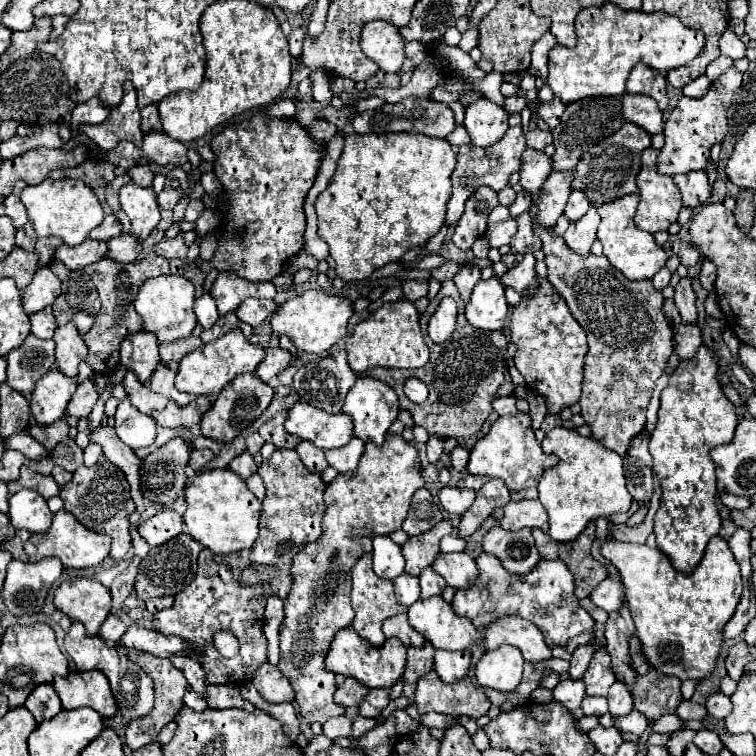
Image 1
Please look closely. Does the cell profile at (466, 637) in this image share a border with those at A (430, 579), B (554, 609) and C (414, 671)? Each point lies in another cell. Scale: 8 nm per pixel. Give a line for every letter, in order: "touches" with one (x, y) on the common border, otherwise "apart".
A: touches (431, 596)
B: touches (464, 617)
C: touches (431, 644)

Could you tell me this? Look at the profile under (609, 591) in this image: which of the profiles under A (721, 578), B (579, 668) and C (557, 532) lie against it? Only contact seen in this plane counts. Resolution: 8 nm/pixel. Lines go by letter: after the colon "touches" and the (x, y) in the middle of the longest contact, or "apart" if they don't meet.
A: touches (625, 591)
B: apart
C: apart

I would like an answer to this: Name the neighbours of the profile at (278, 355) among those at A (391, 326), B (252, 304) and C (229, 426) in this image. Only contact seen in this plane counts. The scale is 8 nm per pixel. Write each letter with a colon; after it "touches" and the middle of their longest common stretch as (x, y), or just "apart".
A: apart
B: apart
C: touches (259, 378)

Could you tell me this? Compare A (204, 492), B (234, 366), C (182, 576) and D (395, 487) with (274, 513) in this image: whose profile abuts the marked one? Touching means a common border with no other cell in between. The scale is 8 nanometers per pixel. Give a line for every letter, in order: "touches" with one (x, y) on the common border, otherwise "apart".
A: touches (241, 549)
B: apart
C: touches (193, 576)
D: touches (308, 543)

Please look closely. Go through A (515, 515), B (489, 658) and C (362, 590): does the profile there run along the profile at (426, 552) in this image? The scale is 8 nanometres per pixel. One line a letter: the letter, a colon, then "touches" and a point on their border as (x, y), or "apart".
A: apart
B: apart
C: apart

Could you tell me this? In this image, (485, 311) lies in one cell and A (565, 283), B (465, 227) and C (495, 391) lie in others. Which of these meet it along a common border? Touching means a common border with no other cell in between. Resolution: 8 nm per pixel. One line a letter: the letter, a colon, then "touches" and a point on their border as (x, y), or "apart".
A: apart
B: apart
C: touches (473, 325)

